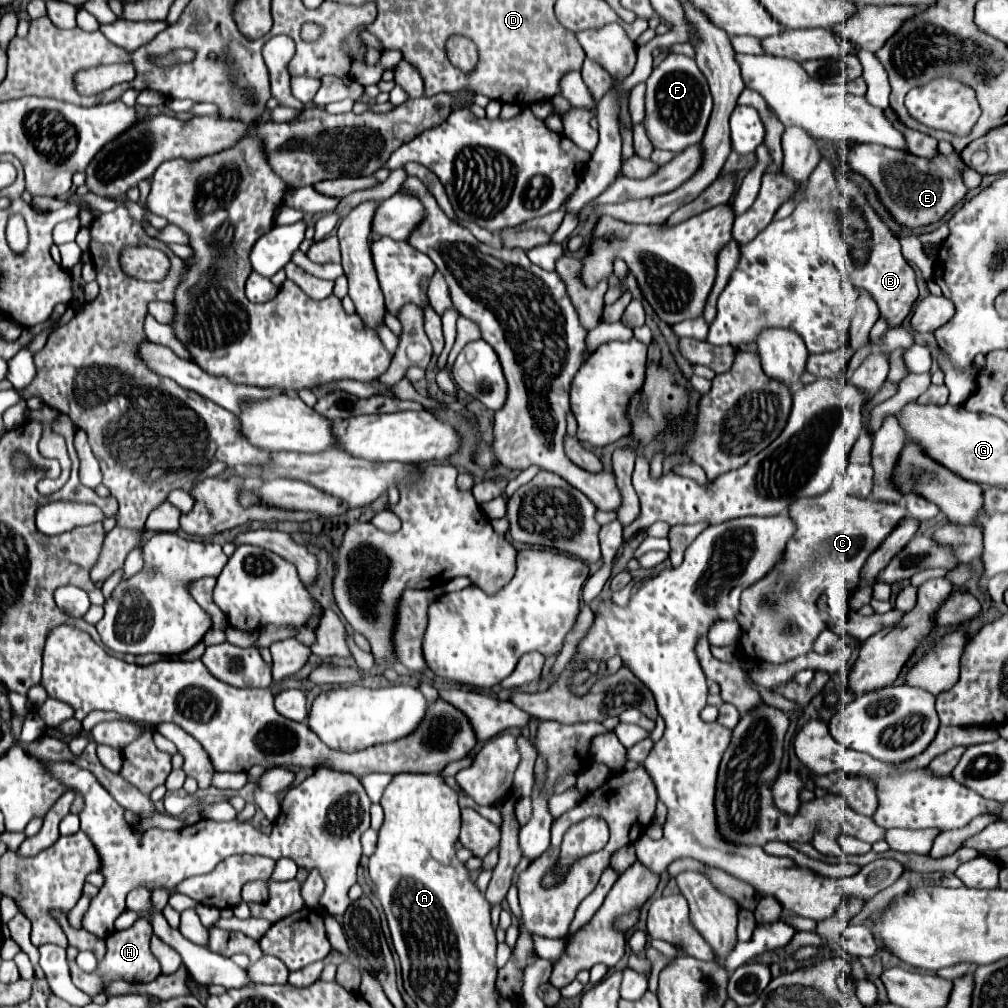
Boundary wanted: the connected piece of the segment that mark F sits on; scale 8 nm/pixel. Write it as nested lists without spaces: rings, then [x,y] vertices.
[[[670,52],[646,80],[646,118],[644,128],[654,148],[674,154],[698,144],[704,136],[712,112],[712,96],[706,76],[696,66],[694,58]]]

